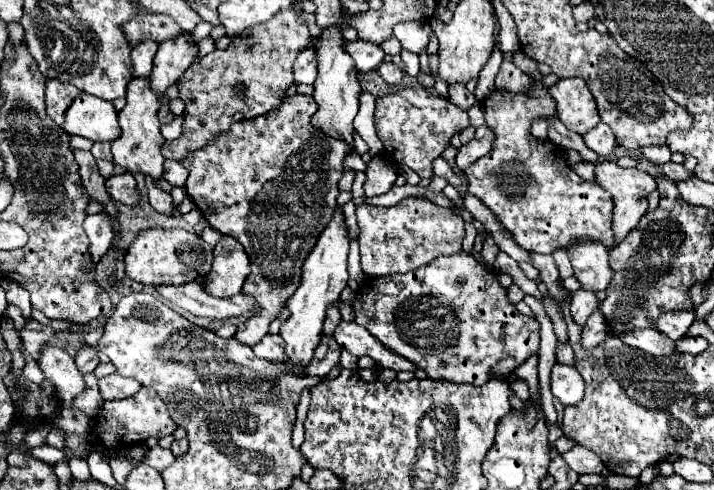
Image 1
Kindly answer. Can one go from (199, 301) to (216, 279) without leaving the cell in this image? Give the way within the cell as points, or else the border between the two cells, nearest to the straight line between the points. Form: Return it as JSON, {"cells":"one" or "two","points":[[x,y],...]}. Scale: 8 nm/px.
{"cells":"two","points":[[199,280],[203,285],[203,290],[211,296],[215,296],[215,298],[227,299],[240,293]]}

